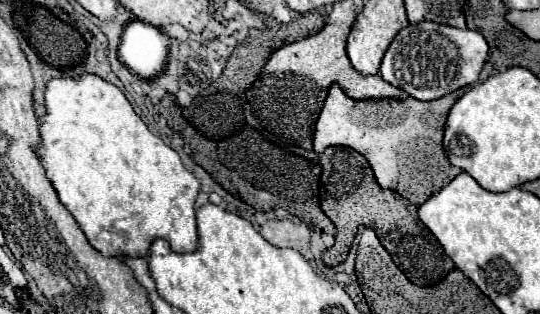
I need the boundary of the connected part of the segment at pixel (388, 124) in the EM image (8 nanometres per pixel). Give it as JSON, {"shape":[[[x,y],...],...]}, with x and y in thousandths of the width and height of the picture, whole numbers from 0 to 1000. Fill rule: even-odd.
{"shape":[[[617,264],[609,277],[609,303],[598,334],[606,347],[591,360],[591,379],[583,392],[580,481],[598,487],[613,462],[650,468],[683,513],[698,564],[698,583],[709,602],[735,608],[754,640],[780,653],[854,551],[850,532],[839,532],[831,519],[817,443],[831,347],[850,309],[865,296],[865,283],[869,277],[846,283],[806,322],[772,322],[765,309],[754,309],[750,322],[735,315],[657,322],[643,309],[624,264]]]}

